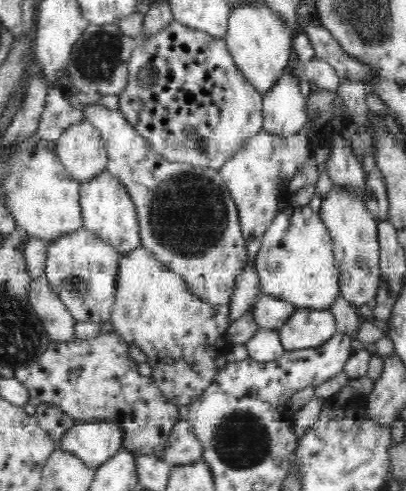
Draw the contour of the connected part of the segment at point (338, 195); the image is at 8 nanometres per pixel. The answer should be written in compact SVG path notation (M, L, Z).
M332 188L330 196L326 196L318 213L332 234L334 262L341 274L339 278L341 297L359 308L375 298L381 283L377 219L368 207L364 206L362 200L358 200L354 194L346 190L336 188Z

